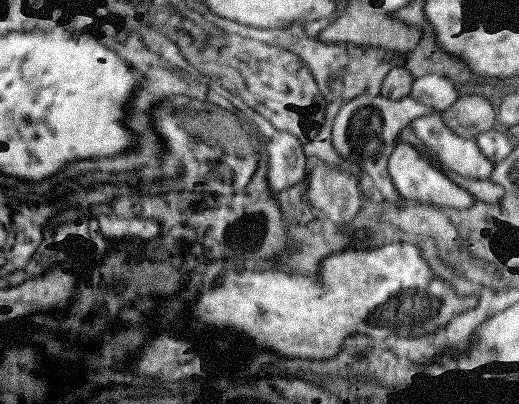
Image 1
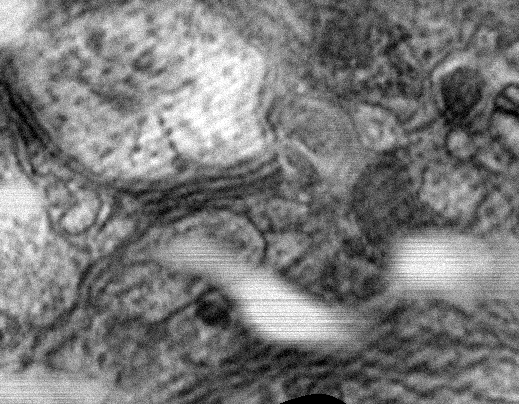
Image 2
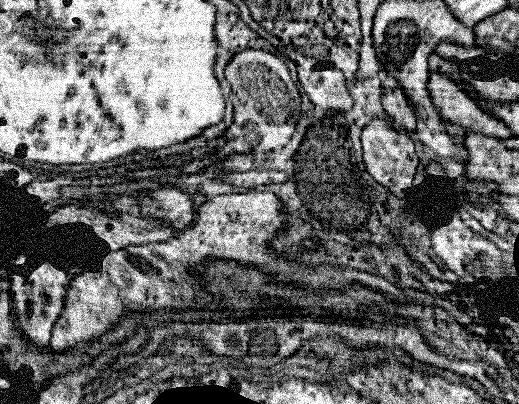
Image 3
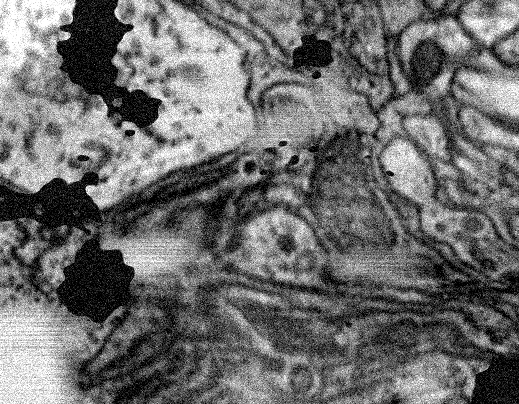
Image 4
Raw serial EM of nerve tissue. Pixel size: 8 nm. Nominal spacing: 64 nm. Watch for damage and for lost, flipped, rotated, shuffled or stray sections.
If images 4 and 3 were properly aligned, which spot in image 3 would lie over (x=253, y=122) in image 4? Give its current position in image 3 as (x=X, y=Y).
(x=228, y=105)

